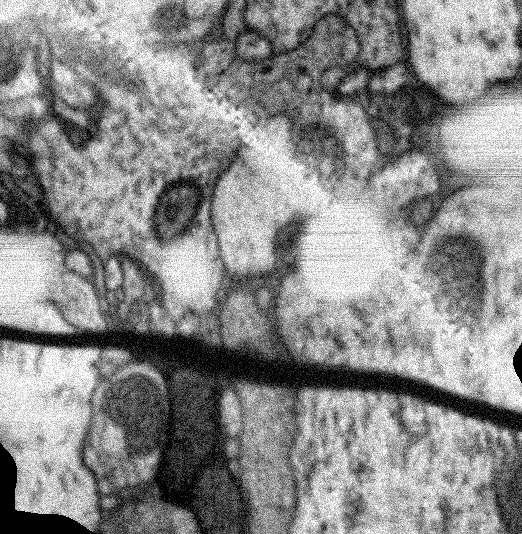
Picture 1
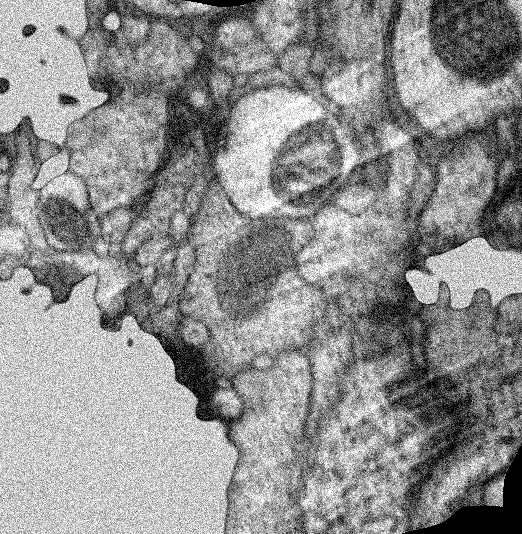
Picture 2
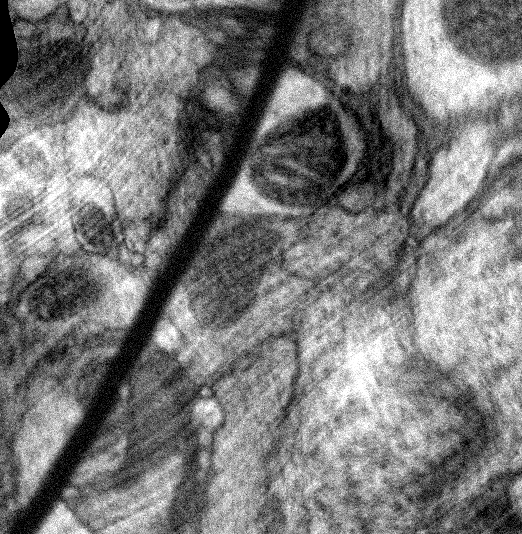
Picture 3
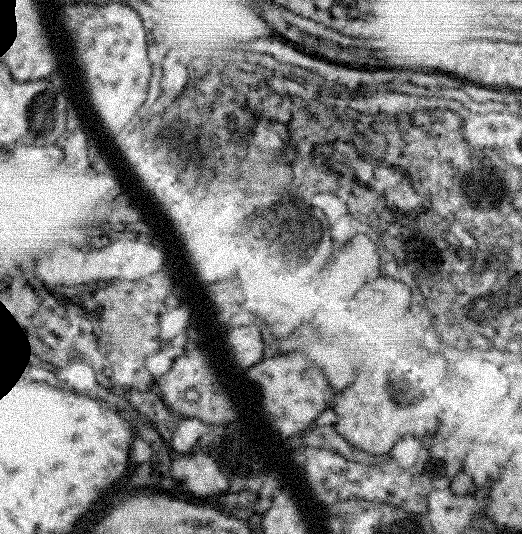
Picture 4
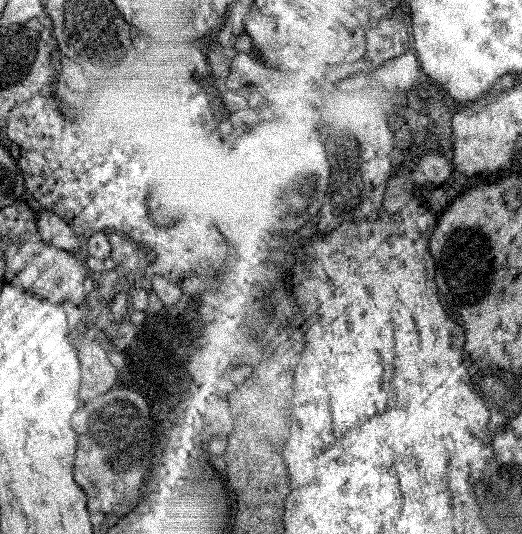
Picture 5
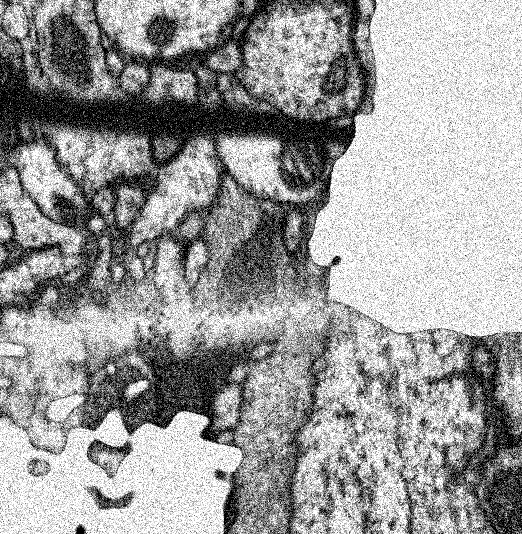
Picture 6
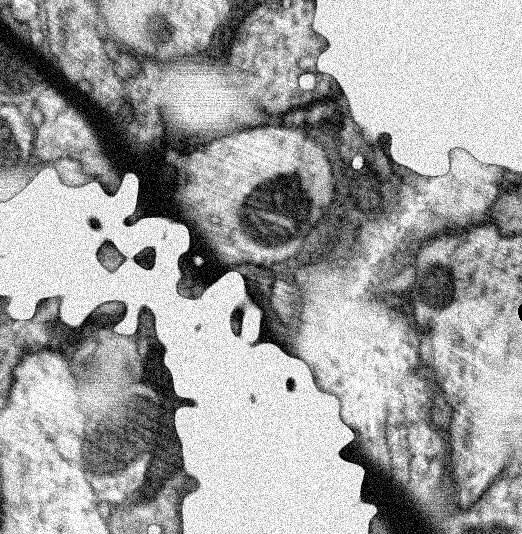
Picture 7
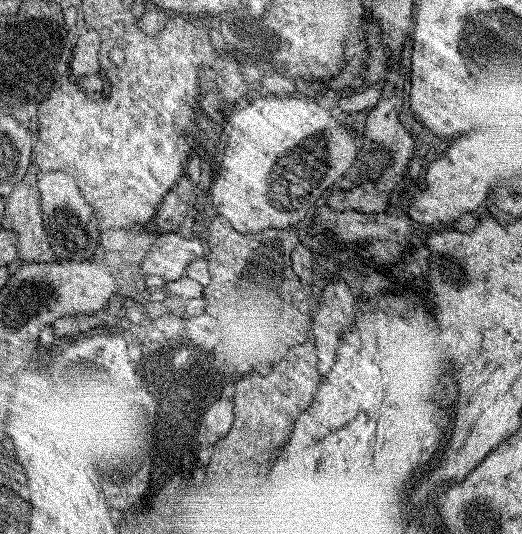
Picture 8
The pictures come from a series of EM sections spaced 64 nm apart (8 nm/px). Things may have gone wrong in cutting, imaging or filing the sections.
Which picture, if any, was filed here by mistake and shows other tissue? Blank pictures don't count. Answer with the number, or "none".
4

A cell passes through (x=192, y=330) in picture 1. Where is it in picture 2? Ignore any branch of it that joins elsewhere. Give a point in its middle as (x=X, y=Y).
(x=185, y=256)

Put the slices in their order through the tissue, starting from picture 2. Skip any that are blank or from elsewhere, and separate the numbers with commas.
2, 3, 8, 7, 6, 5, 1

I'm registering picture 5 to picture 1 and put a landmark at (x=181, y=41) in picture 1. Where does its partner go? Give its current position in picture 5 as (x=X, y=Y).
(x=191, y=39)

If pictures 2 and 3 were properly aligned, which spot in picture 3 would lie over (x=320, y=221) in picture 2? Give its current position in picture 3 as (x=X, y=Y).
(x=318, y=219)

